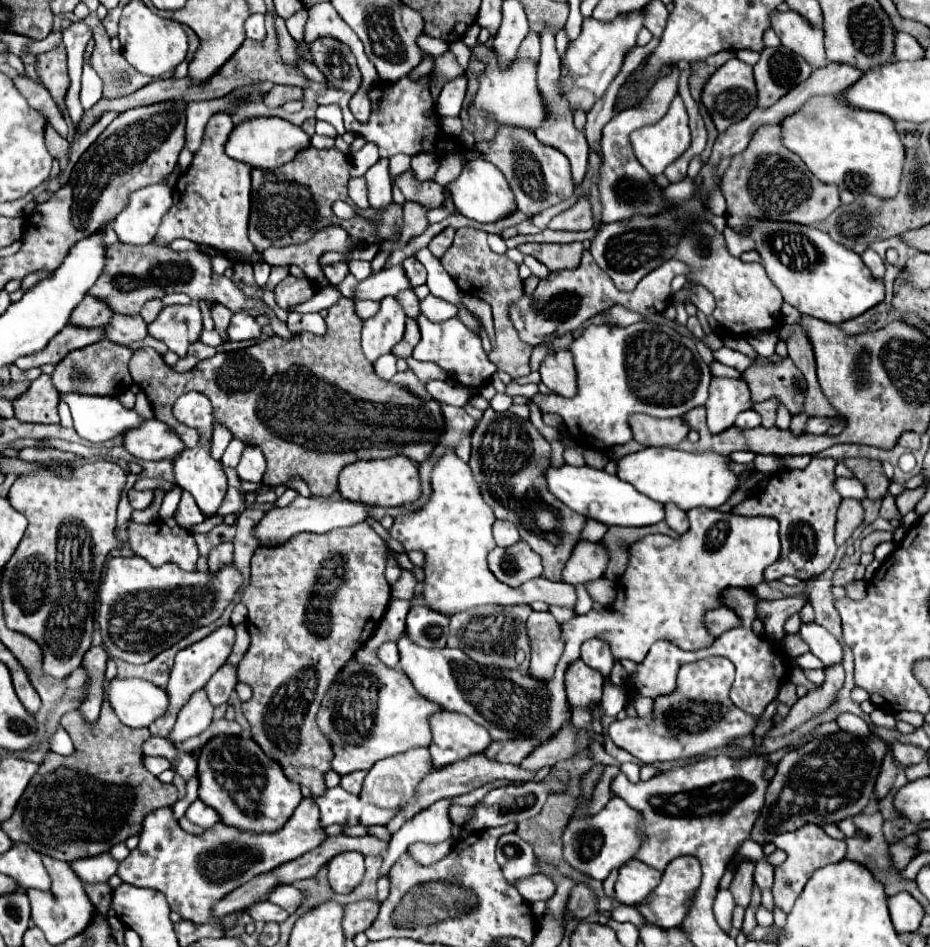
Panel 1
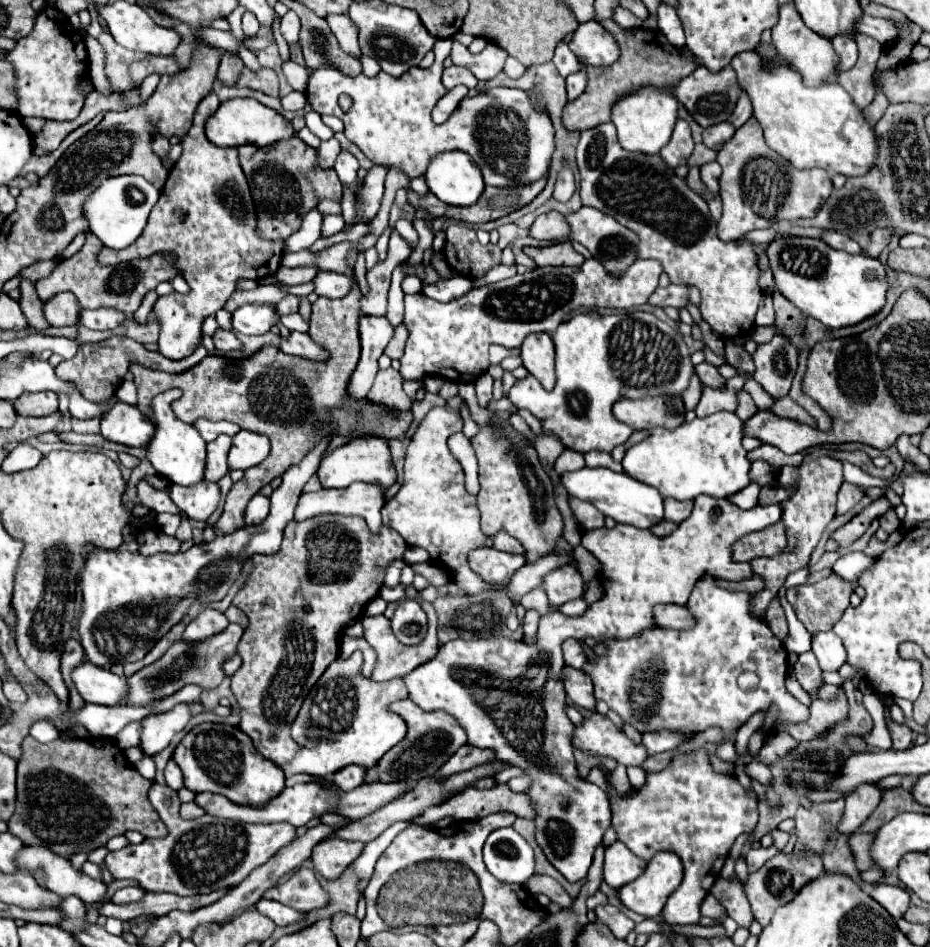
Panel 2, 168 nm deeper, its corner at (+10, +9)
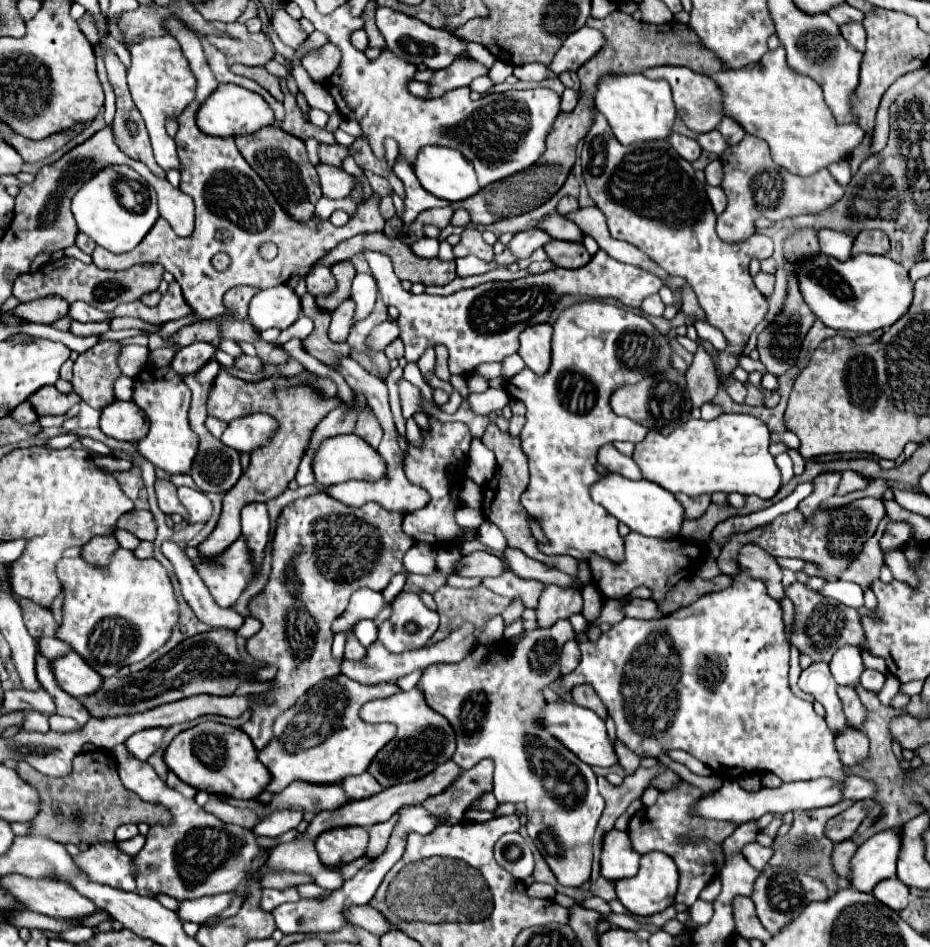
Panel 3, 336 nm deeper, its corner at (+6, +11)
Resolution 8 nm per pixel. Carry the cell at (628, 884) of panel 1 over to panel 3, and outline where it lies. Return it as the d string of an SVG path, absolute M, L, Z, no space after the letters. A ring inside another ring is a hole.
M610 830L604 836L602 856L600 856L600 866L602 866L604 878L616 882L622 878L636 876L638 868L640 868L640 858L642 856L632 848L626 832Z

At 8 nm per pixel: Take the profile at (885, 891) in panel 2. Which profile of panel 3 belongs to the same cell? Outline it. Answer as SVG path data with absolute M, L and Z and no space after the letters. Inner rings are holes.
M888 878L888 880L882 880L880 884L876 884L874 888L874 896L886 904L888 908L900 912L908 906L908 886L902 884L898 878Z

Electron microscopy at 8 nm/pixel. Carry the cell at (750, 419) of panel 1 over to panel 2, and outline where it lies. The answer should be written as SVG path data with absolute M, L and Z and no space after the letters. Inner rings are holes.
M720 412L684 422L674 430L652 428L648 438L626 450L622 466L628 476L658 488L664 498L694 500L700 494L728 498L752 482L750 460L742 438L744 422L734 412Z

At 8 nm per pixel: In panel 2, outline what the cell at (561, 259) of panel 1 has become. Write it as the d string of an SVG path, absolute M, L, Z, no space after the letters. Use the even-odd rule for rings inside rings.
M558 242L546 248L524 248L538 266L580 266L584 256L572 248L572 242Z

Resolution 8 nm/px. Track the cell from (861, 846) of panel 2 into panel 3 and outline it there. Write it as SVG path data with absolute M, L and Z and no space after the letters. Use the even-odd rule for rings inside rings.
M844 840L844 842L838 842L834 846L832 864L834 864L834 868L836 868L836 872L838 872L840 878L850 876L850 860L856 854L856 850L858 850L858 846L852 840Z

